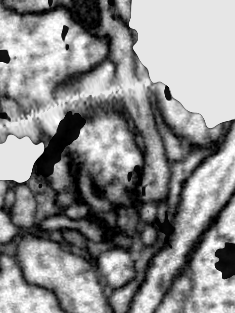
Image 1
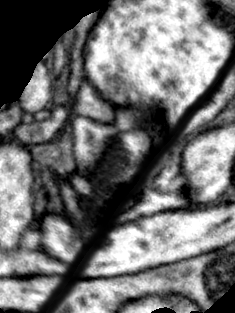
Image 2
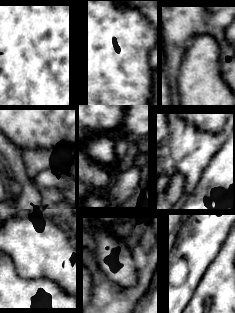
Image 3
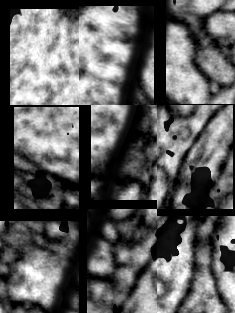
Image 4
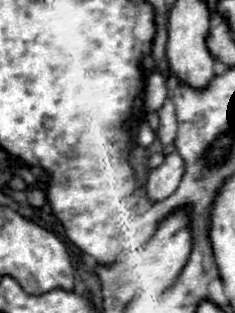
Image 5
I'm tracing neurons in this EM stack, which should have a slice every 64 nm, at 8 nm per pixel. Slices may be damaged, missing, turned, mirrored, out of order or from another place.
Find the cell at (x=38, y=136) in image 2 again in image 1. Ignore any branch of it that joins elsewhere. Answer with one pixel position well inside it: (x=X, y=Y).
(x=22, y=215)

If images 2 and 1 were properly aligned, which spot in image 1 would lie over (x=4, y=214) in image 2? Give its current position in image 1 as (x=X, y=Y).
(x=72, y=285)

